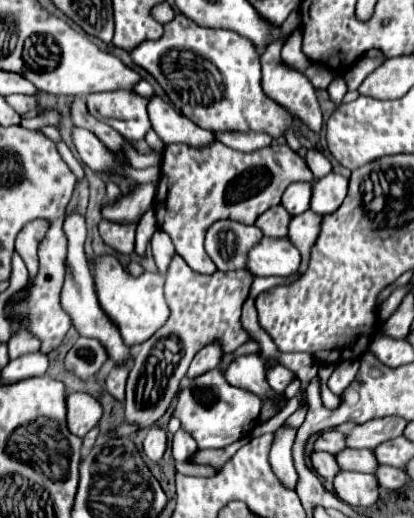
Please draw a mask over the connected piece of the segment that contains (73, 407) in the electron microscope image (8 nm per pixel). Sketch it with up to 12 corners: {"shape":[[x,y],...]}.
{"shape":[[71,393],[67,427],[85,437],[101,419],[89,393]]}

